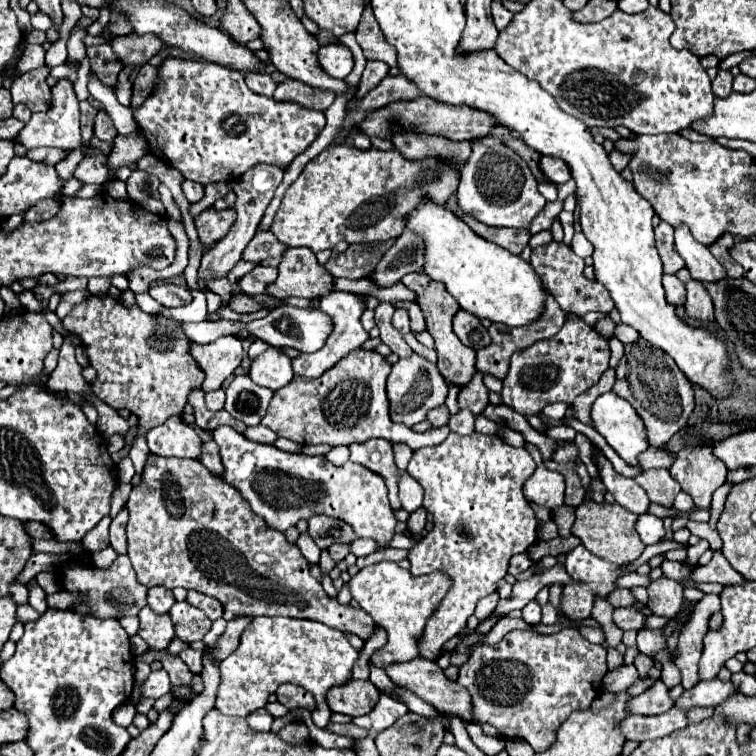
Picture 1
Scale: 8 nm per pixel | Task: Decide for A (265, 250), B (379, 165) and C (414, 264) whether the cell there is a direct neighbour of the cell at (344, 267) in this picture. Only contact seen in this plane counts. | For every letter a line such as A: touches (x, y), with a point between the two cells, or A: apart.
A: apart
B: touches (372, 241)
C: touches (383, 255)

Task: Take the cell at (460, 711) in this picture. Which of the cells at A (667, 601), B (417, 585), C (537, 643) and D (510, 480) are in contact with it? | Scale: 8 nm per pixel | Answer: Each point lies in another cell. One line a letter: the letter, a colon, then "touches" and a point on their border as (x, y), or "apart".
A: apart
B: touches (402, 662)
C: touches (471, 700)
D: touches (427, 658)

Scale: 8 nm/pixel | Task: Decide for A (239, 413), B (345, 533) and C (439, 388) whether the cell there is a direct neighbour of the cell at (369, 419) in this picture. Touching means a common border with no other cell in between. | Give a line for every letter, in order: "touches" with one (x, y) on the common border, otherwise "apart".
A: touches (267, 409)
B: apart
C: touches (388, 403)

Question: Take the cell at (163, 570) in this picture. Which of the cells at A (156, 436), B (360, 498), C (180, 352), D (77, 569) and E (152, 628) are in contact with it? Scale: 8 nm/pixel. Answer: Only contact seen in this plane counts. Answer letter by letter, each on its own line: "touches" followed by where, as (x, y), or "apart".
A: touches (173, 456)
B: touches (249, 506)
C: touches (145, 464)
D: touches (135, 573)
E: apart

